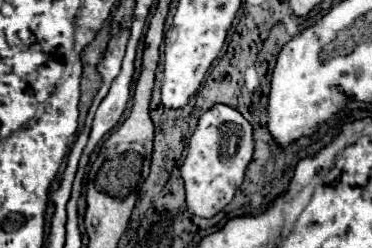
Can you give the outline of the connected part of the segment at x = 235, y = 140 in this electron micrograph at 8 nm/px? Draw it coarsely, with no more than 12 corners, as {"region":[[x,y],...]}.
{"region":[[207,110],[181,166],[191,214],[213,218],[243,184],[253,128]]}

